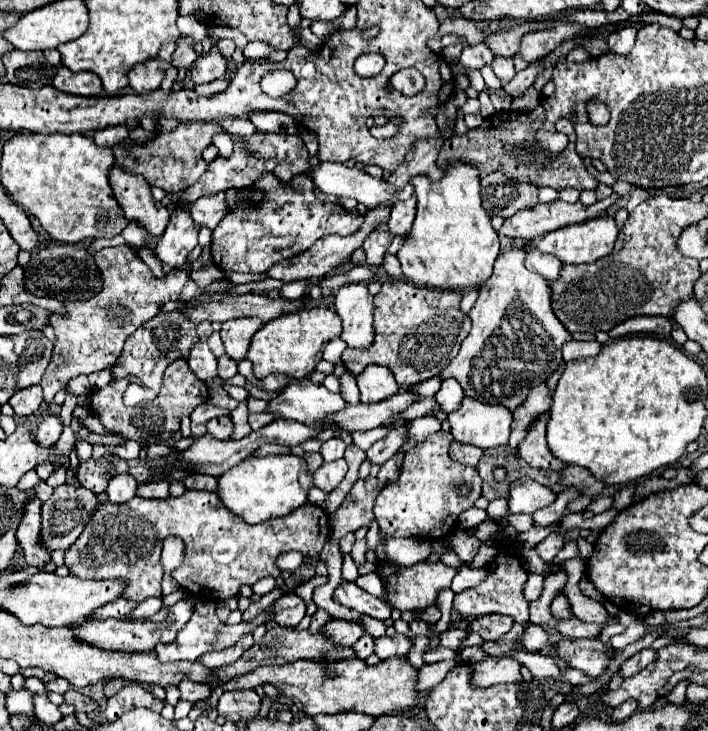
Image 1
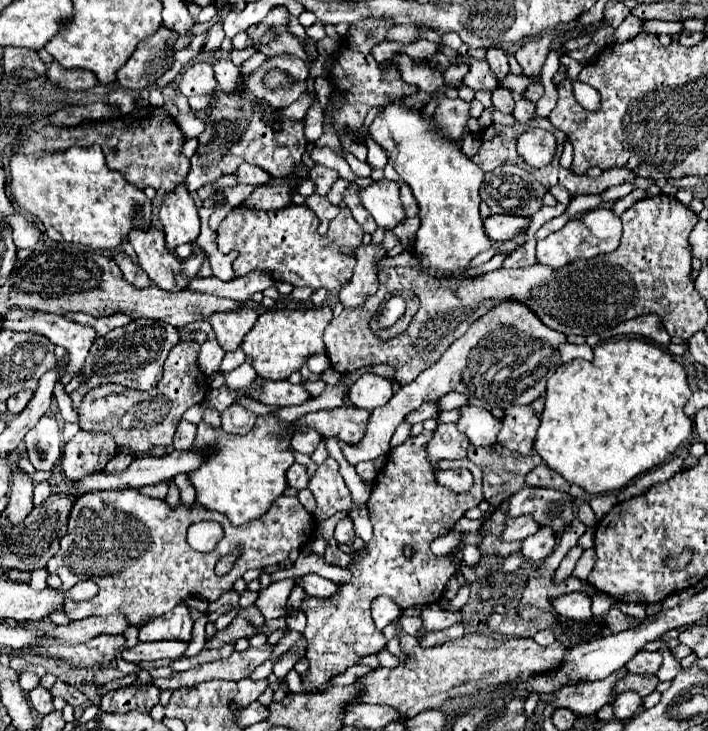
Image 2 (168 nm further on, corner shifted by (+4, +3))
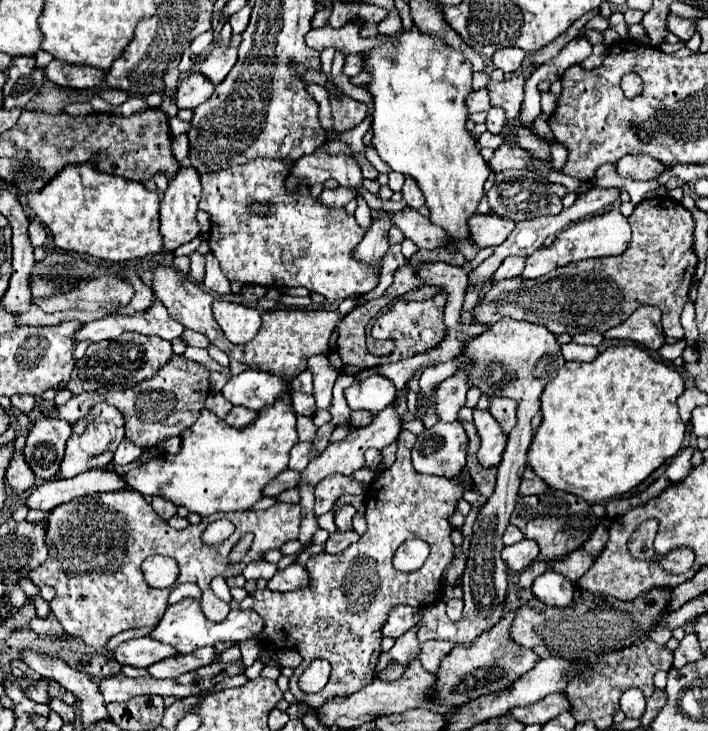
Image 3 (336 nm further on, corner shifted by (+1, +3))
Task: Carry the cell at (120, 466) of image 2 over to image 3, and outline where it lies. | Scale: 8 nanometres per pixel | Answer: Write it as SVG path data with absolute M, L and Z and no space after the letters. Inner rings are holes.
M124 438L124 440L118 444L118 450L116 450L116 454L114 454L114 464L124 466L124 464L136 460L142 452L144 452L142 448L136 448L136 444L132 444L130 440Z

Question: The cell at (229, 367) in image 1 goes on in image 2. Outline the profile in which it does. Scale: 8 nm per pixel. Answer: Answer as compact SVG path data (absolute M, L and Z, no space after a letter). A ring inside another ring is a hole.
M205 340L201 344L201 352L199 352L199 368L205 372L205 374L213 374L213 372L219 372L219 366L221 366L221 360L223 360L225 352L223 348L219 346L217 340Z

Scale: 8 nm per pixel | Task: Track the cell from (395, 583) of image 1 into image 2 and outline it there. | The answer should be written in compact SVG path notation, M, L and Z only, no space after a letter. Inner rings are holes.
M423 430L419 436L409 436L403 444L391 448L389 456L387 456L387 464L383 466L383 470L379 470L371 496L367 500L367 510L369 510L369 518L373 524L373 538L365 544L365 552L351 552L351 562L347 564L347 570L351 570L353 578L351 582L339 584L337 592L331 598L317 598L317 596L307 596L299 610L307 616L307 626L305 626L305 638L309 642L309 650L307 650L307 660L309 660L309 670L301 676L301 684L305 692L315 692L321 686L327 686L331 682L333 676L343 674L349 666L355 666L363 656L367 654L375 654L381 652L387 644L385 636L375 628L375 624L371 622L371 602L377 596L389 596L393 598L399 606L409 608L409 606L425 606L425 604L433 604L439 602L445 594L445 586L449 582L449 578L455 574L455 556L453 554L443 554L443 556L435 556L431 552L431 542L439 536L445 536L453 530L455 522L473 506L477 506L483 500L483 492L481 492L481 468L475 466L471 460L463 458L463 460L443 460L443 464L439 462L439 470L455 470L455 468L467 468L473 474L473 486L469 492L457 494L453 490L447 490L445 486L441 486L435 480L435 470L431 468L427 454L423 450L425 440L429 442L433 434ZM411 546L415 550L413 558L405 558L403 556L403 548Z

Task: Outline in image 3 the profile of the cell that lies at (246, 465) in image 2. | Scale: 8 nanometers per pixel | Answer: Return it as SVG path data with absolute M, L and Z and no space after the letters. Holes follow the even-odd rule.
M284 396L284 400L276 400L272 408L264 408L258 420L252 422L252 426L244 428L242 432L236 428L230 428L224 420L220 420L216 414L204 408L198 420L182 434L180 452L174 456L162 454L142 464L140 468L130 470L126 474L128 488L134 488L144 496L154 496L154 494L164 496L166 500L172 500L176 506L186 506L190 512L196 512L200 516L210 516L214 512L250 510L262 498L266 484L270 484L282 470L288 468L288 454L296 442L298 442L296 416L294 416L292 402L288 396Z

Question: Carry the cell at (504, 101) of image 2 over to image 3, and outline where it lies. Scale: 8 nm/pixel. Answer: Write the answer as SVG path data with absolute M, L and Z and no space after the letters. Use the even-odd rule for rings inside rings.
M492 106L492 108L488 110L486 126L488 126L488 132L492 132L492 134L504 132L504 126L506 126L506 112L504 112L504 108Z

